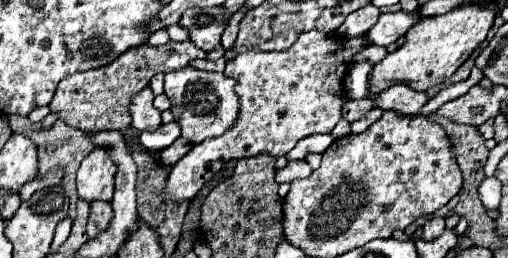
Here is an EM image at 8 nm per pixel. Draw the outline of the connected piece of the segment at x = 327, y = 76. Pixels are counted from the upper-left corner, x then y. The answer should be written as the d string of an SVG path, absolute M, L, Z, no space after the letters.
M307 31L285 51L237 53L237 57L227 61L223 73L237 81L237 95L241 97L239 119L221 137L193 145L191 151L171 167L163 187L165 197L175 203L193 199L229 159L241 159L263 151L281 157L307 135L331 133L341 119L343 103L349 99L343 91L343 77L349 69L351 57L365 47L365 35L349 39L339 33Z

